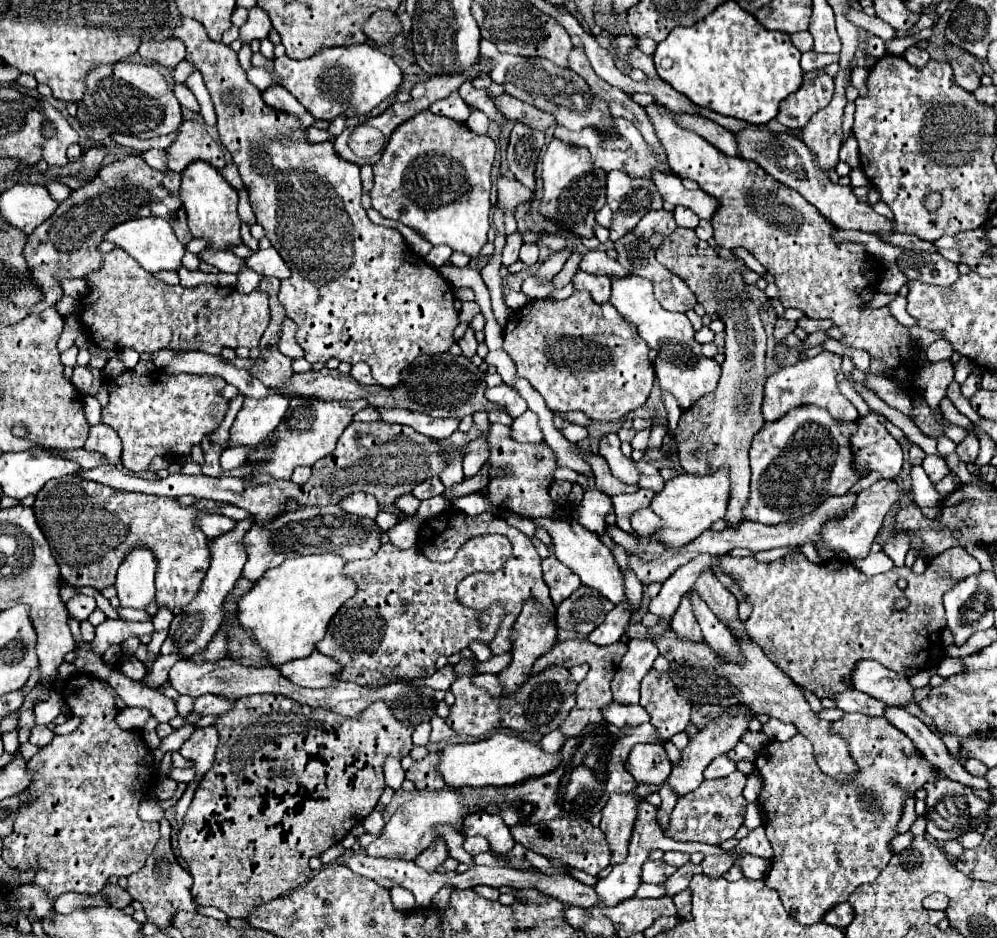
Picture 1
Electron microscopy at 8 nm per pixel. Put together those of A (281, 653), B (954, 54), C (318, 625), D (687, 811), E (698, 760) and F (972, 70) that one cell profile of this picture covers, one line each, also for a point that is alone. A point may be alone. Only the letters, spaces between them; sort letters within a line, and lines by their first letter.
A C
B F
D
E

